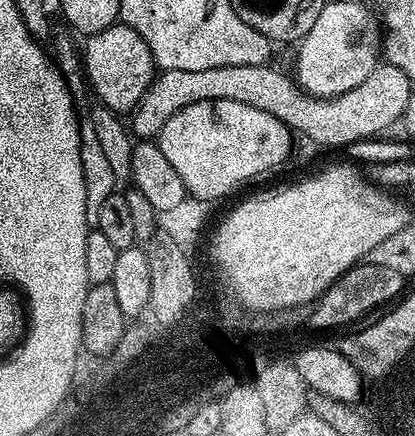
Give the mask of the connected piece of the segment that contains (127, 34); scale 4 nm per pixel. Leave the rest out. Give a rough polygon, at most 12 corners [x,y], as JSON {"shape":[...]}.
{"shape":[[117,22],[87,36],[89,88],[131,112],[158,74],[146,41]]}

